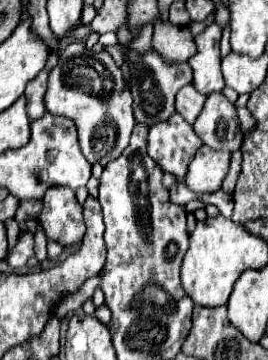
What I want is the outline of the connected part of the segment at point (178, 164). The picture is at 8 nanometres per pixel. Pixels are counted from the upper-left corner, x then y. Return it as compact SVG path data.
M174 113L166 123L150 127L148 153L162 171L176 175L178 181L184 179L184 173L200 147L200 137L196 137L194 129L178 113Z

